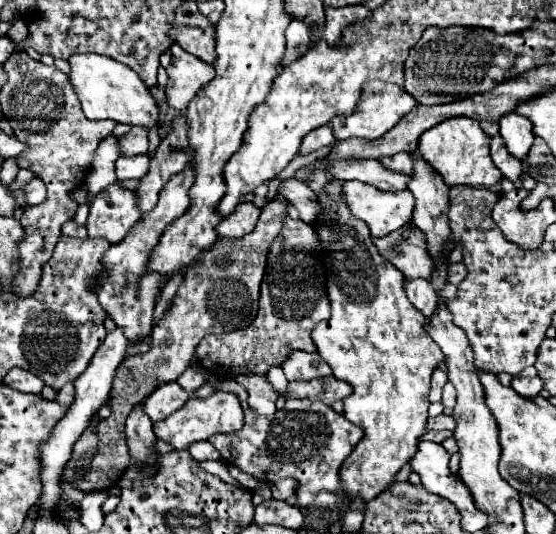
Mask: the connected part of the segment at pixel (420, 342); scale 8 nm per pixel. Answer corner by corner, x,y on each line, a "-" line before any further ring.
331,179
323,187
323,191
317,193
321,213
317,215
313,229
321,241
331,317
329,321
321,321
313,327
313,341
317,345
317,353
333,369
333,375
351,383
353,393
343,401
343,415
351,423
363,427
365,433
363,439
357,443
355,451
343,461
339,469
341,483
337,491
349,499
361,497
365,501
371,501
393,481
393,477
407,463
407,459
415,455
419,437
425,433
431,375
439,367
439,363
445,363
445,355
441,353
439,345
427,335
423,315
419,315
419,311
411,307
411,301
407,299
403,287
403,273
379,255
377,247
371,241
369,227
361,219
351,215
341,189
343,181

